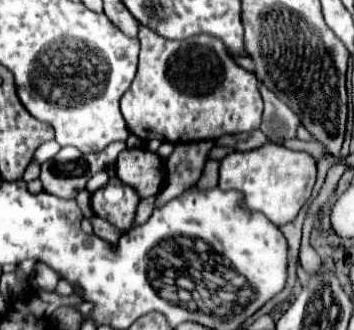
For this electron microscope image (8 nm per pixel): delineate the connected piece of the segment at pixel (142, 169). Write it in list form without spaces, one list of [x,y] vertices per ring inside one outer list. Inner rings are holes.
[[[144,147],[124,149],[124,151],[118,155],[118,161],[116,161],[116,175],[118,175],[126,185],[130,185],[132,189],[136,189],[136,193],[140,195],[140,199],[146,199],[146,197],[156,195],[156,193],[164,187],[164,183],[166,183],[166,169],[164,169],[162,159],[158,157],[158,153],[150,153],[150,151],[144,149]]]

